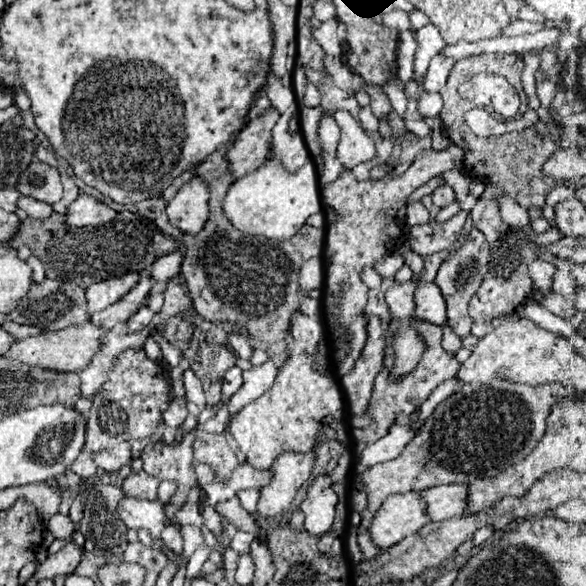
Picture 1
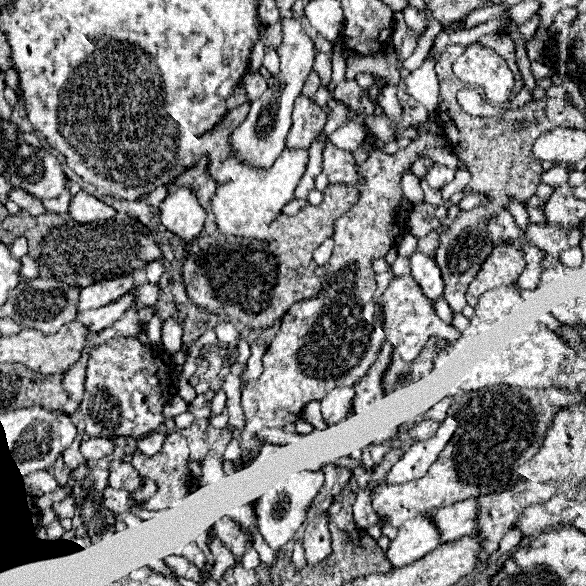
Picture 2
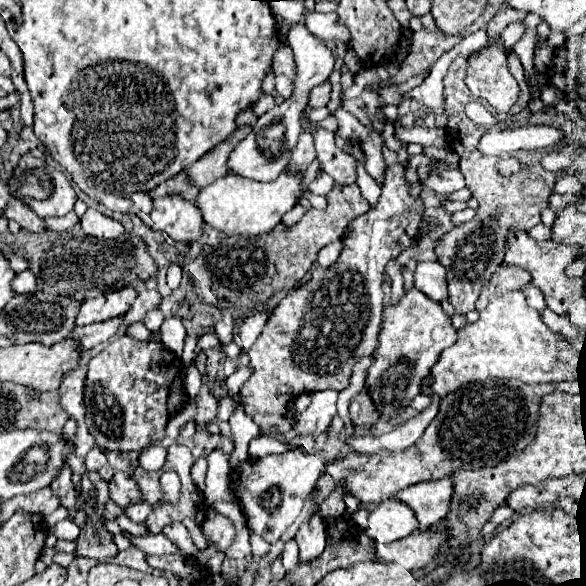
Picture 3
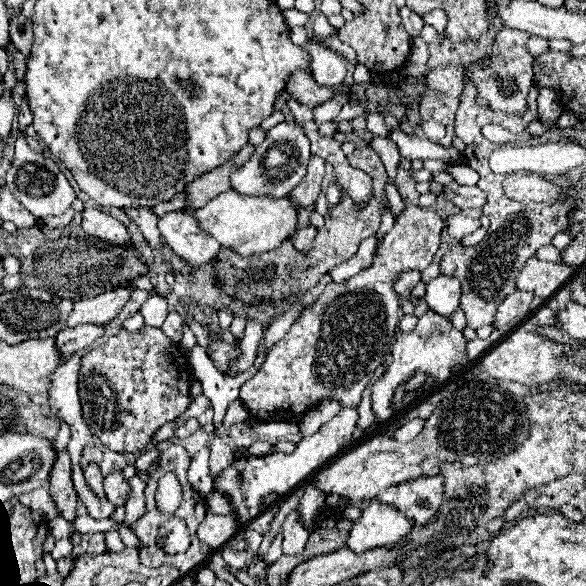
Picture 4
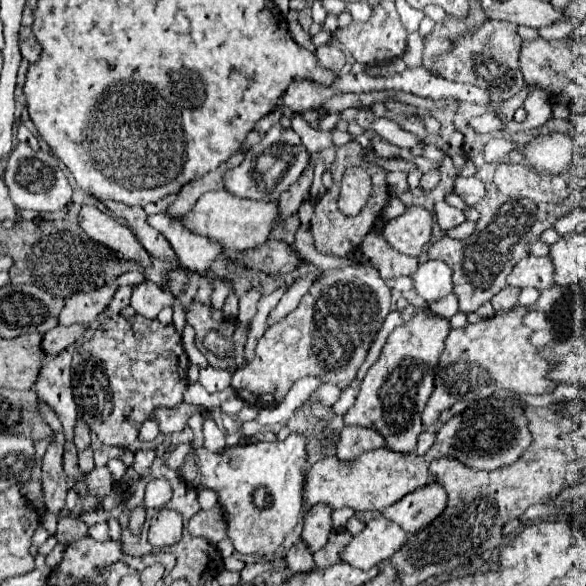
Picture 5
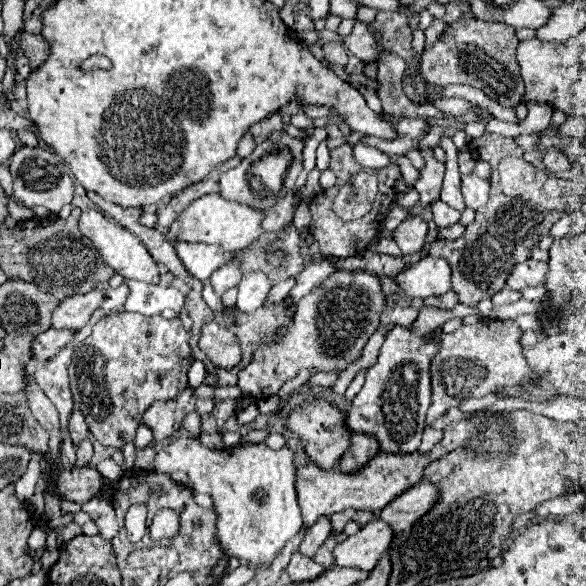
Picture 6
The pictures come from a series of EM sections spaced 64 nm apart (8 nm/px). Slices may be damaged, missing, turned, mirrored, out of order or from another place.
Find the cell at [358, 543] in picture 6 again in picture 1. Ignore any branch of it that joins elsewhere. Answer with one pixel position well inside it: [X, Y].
[401, 515]

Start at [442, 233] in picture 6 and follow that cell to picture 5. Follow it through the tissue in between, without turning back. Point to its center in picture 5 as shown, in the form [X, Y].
[459, 233]

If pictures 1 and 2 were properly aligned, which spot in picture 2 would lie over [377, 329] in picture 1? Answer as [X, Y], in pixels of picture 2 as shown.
[379, 311]

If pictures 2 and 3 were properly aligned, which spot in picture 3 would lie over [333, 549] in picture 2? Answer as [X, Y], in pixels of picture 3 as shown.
[326, 538]

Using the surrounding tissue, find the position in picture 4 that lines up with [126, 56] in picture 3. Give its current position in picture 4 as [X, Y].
[135, 67]

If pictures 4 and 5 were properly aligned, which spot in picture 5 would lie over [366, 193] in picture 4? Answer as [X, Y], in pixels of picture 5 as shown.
[359, 185]

